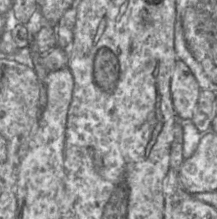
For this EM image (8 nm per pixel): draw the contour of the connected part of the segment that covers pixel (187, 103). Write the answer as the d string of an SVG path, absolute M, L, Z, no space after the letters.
M182 60L175 63L170 90L174 110L180 120L191 120L201 88L190 68Z

